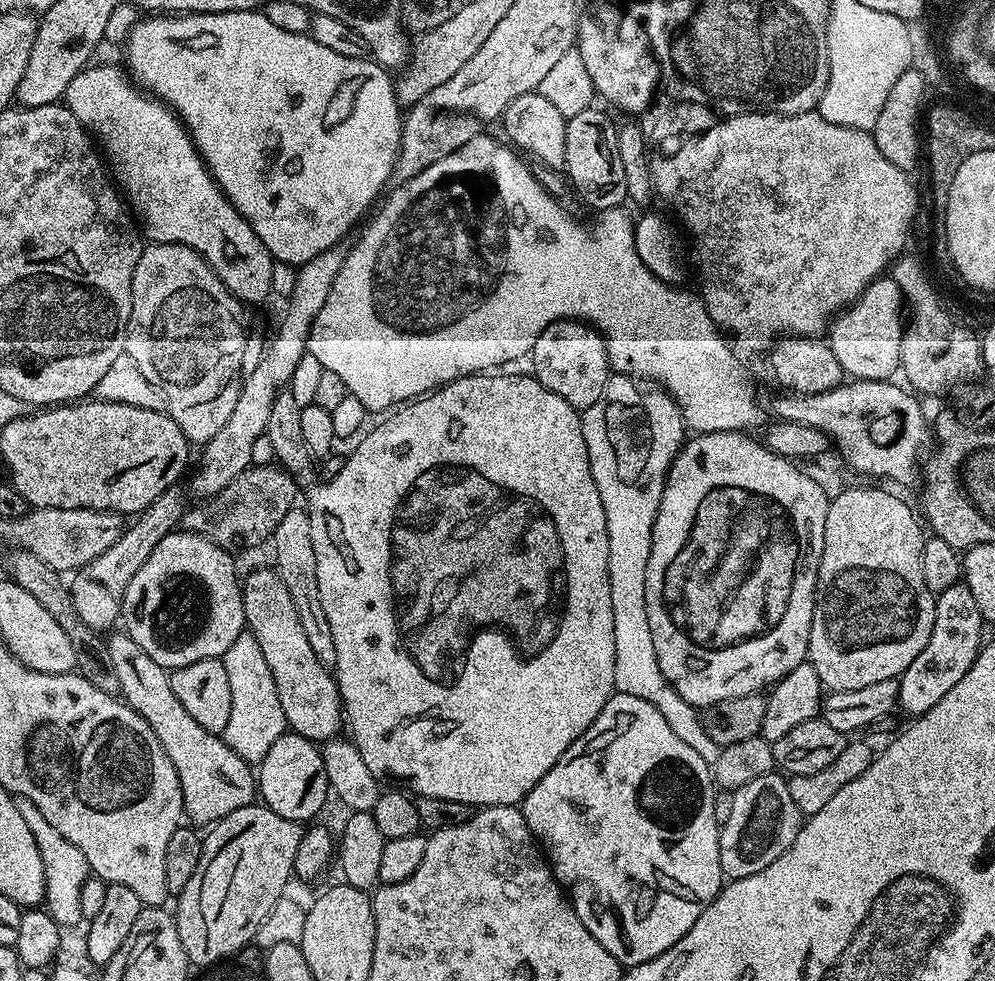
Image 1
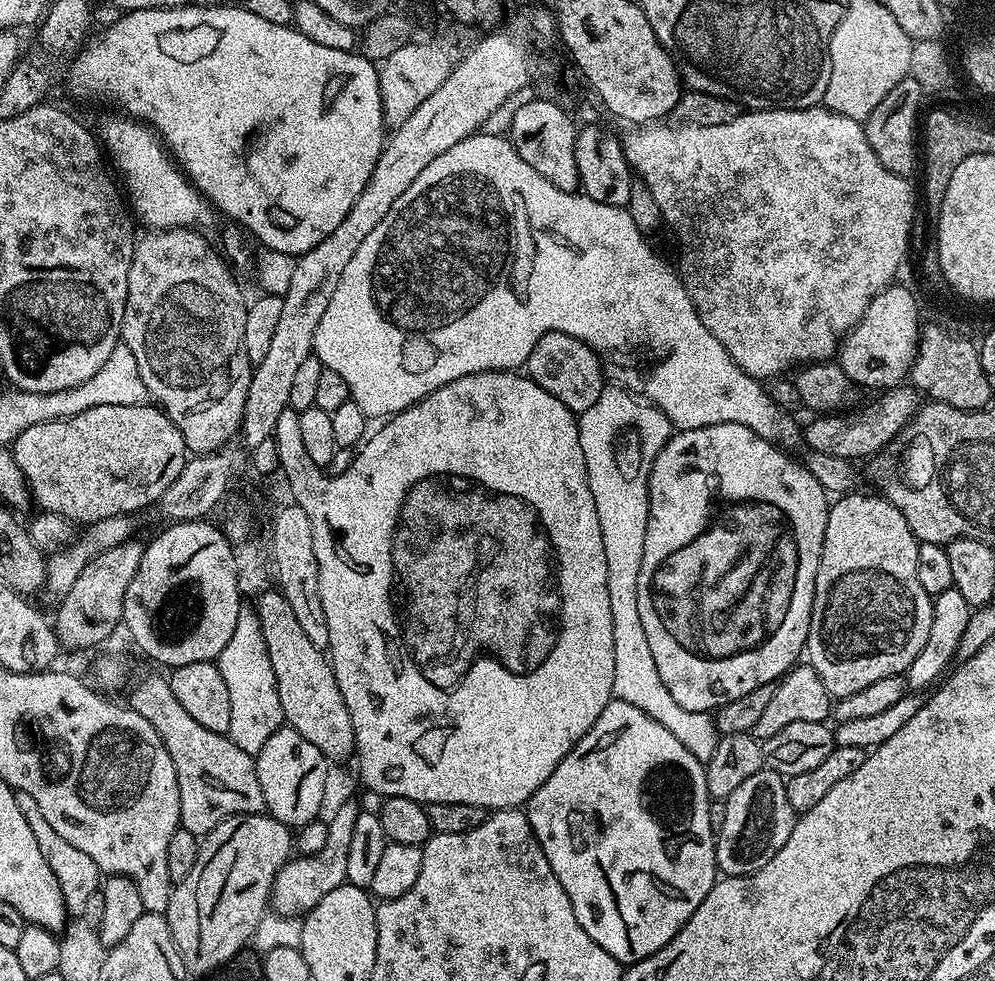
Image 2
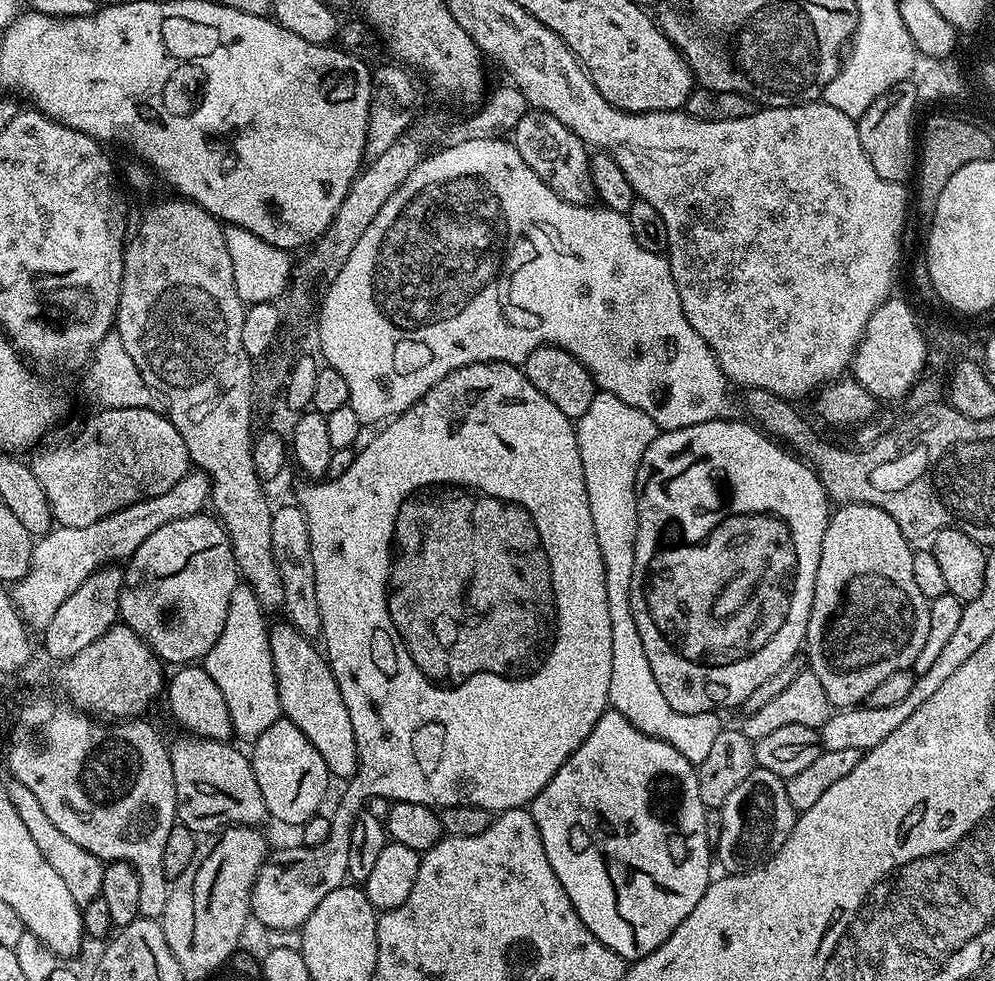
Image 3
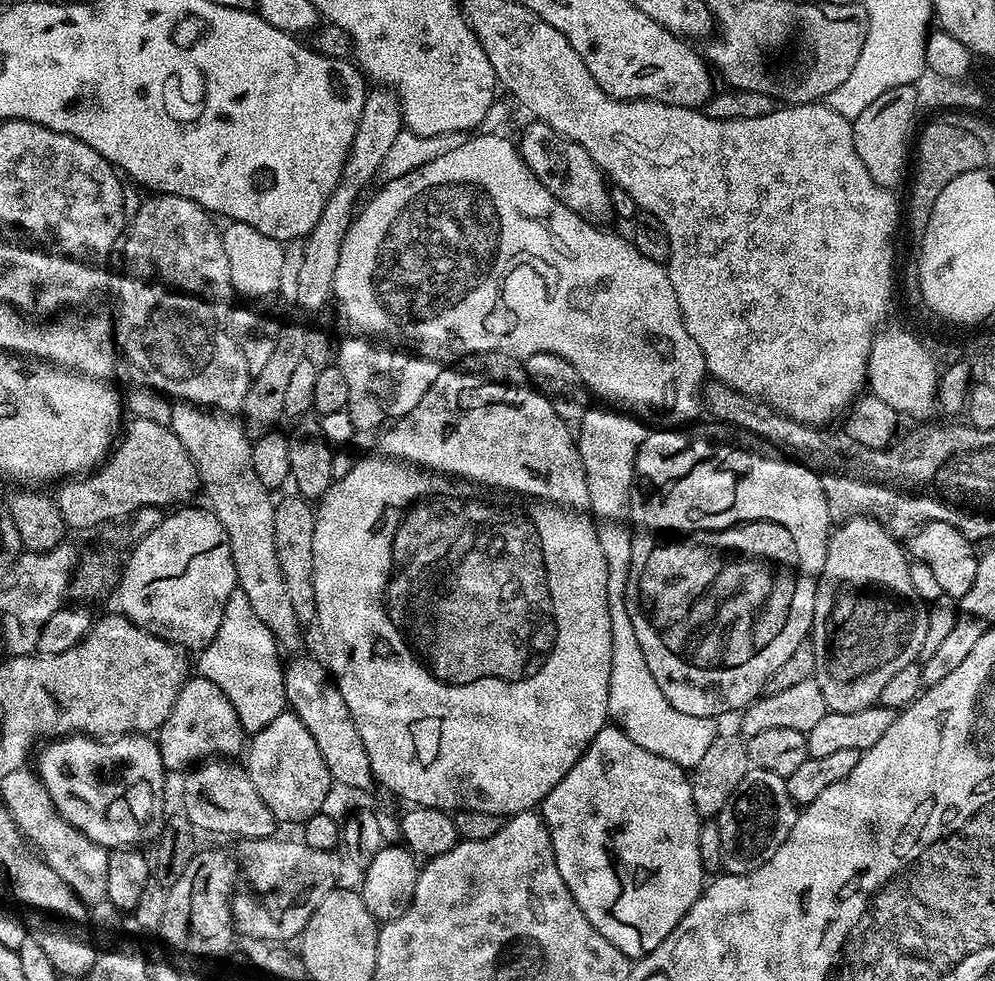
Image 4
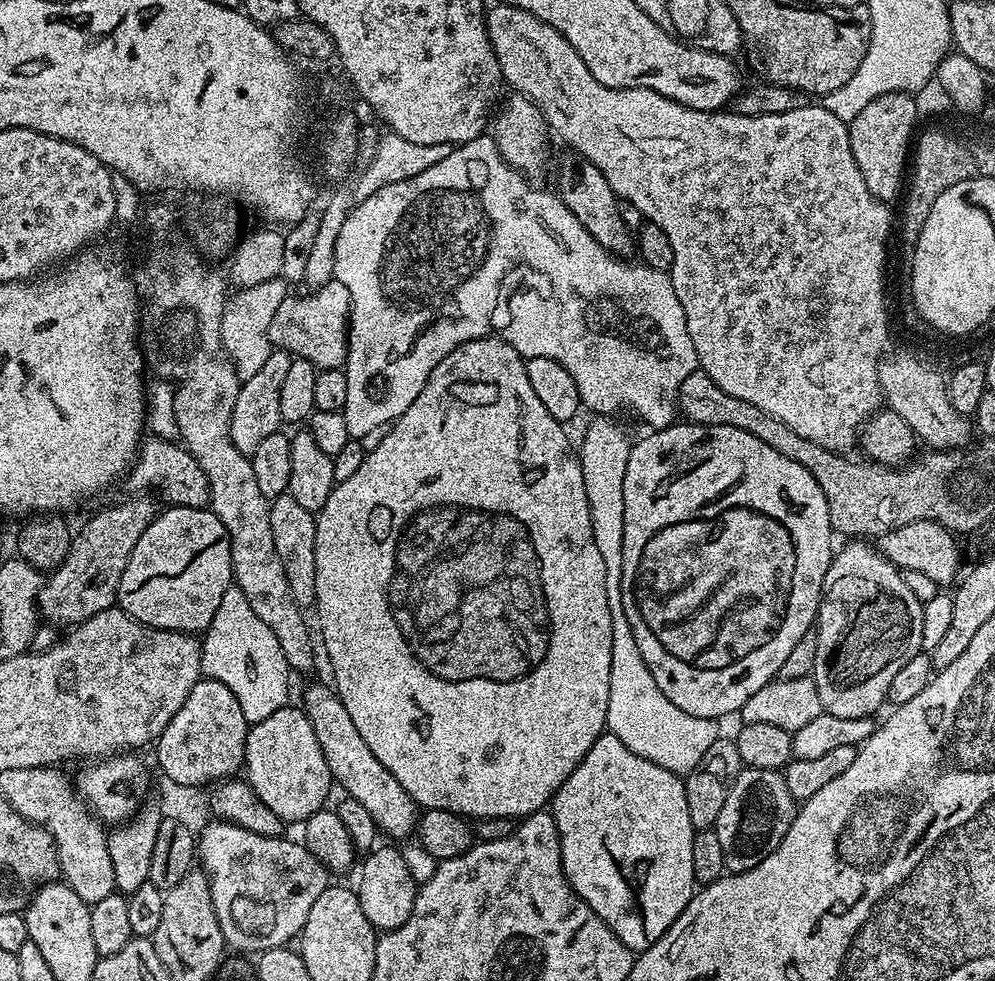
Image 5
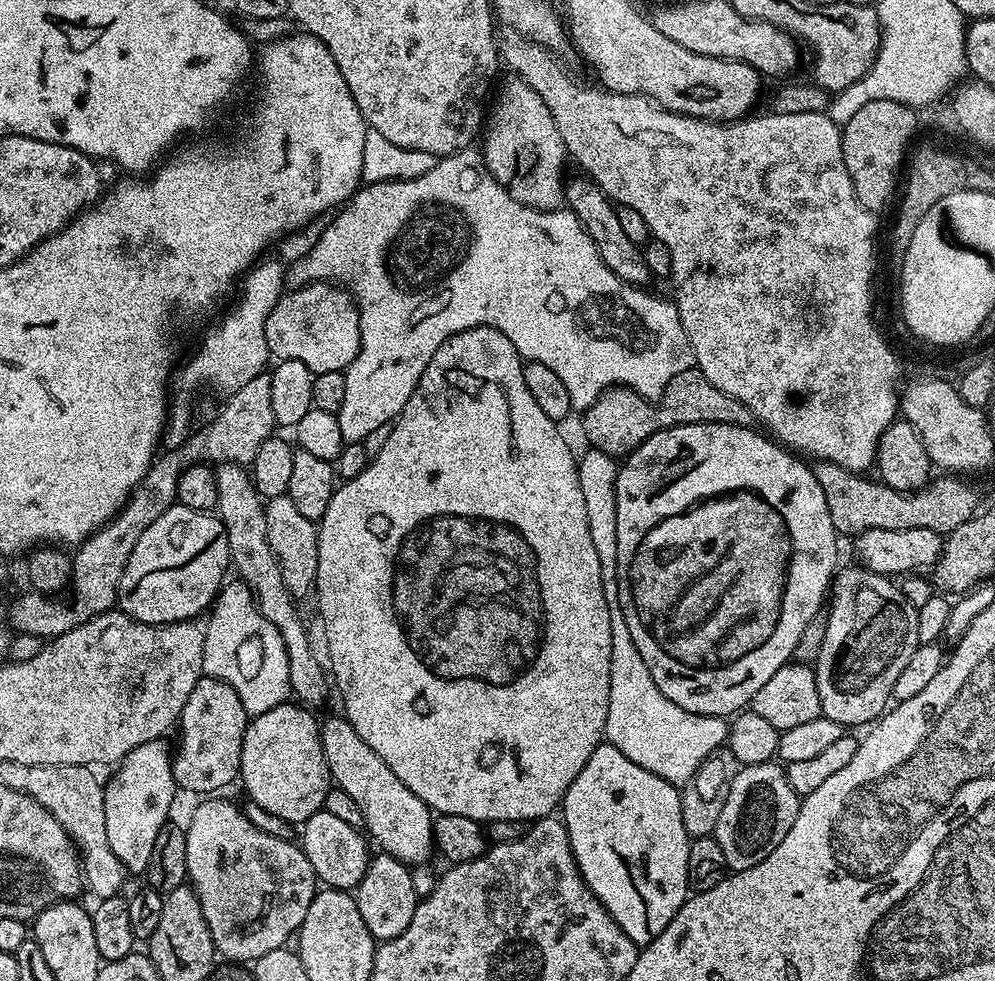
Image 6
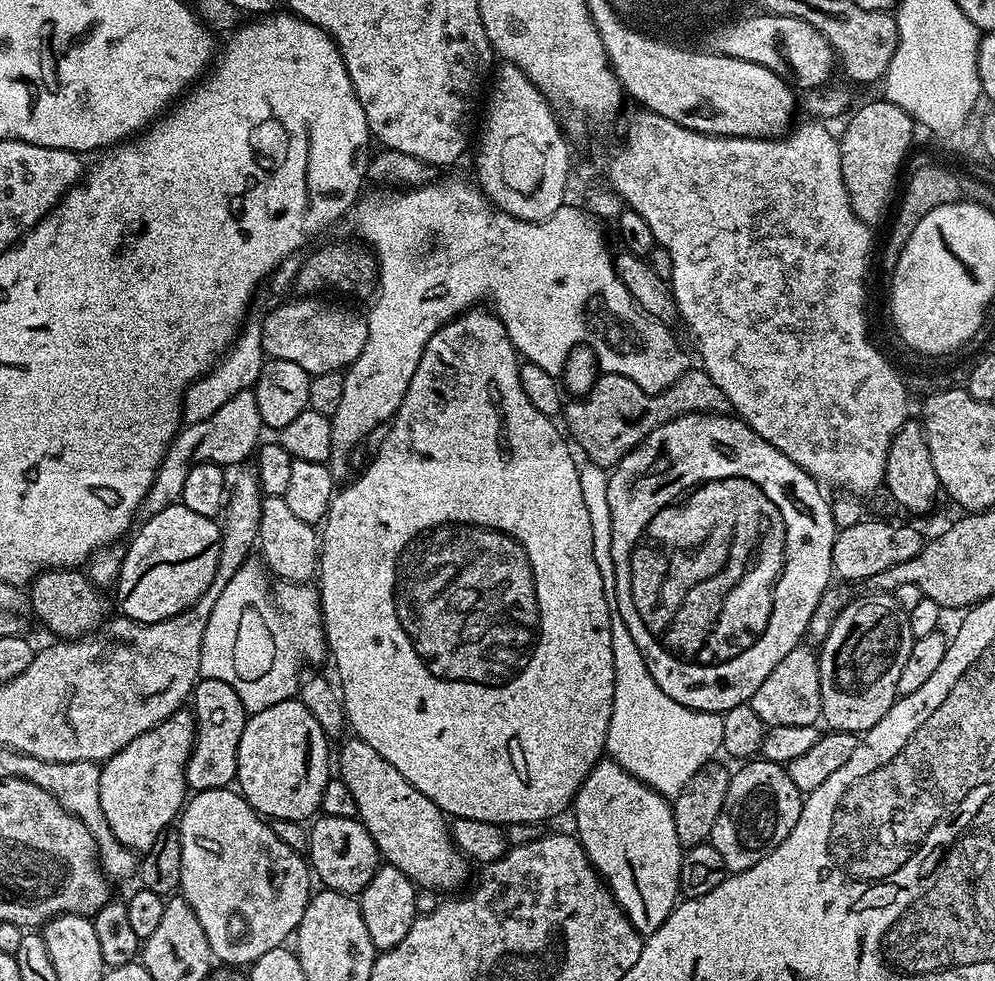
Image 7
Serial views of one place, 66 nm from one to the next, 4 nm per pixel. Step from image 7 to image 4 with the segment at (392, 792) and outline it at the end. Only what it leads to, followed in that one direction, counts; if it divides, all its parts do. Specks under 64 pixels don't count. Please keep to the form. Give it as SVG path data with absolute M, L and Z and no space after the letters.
M293 655L292 661L284 664L287 707L295 712L298 718L302 718L302 726L310 730L310 735L314 737L318 750L322 750L322 758L337 785L345 784L348 788L373 787L374 777L370 770L370 758L366 758L366 746L362 746L358 726L354 726L350 710L346 710L346 701L336 689L336 682L327 667L321 661L319 664L314 657L304 655Z

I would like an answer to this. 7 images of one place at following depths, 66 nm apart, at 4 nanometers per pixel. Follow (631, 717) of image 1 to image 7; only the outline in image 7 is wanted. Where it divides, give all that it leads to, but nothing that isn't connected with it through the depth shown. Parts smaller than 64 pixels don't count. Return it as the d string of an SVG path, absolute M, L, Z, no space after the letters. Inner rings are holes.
M601 758L576 792L576 799L570 808L571 812L576 819L575 835L584 847L584 852L590 858L593 868L600 875L600 879L608 885L612 896L619 902L620 909L628 915L641 937L651 936L654 930L658 930L658 926L662 926L662 922L666 922L666 918L678 903L680 871L686 851L684 845L678 842L678 830L674 830L674 814L669 797L655 792L653 788L646 786L626 770L622 770L622 766L618 766L615 760ZM647 864L652 864L656 872L665 868L668 876L647 876Z

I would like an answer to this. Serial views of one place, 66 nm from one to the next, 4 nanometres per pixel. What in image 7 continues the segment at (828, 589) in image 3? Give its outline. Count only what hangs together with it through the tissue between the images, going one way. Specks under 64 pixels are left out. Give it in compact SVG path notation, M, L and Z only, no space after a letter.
M873 592L871 594L861 595L854 602L850 602L850 606L846 606L846 610L842 610L842 614L838 614L838 618L834 622L830 634L824 639L824 643L818 652L820 658L820 685L822 686L822 706L820 710L823 723L828 723L827 727L831 729L831 731L863 734L869 732L878 722L882 722L886 710L890 710L892 703L898 699L896 694L898 690L898 677L901 676L902 669L906 666L906 658L910 658L912 641L912 631L910 630L908 612L902 606L898 606L896 597L891 592Z

